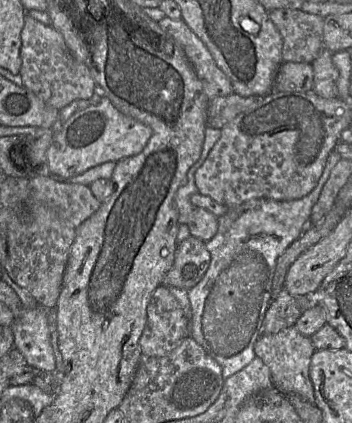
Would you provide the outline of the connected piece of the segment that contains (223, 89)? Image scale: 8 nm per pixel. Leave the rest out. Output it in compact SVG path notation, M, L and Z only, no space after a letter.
M164 17L158 23L183 48L209 99L234 93L229 78L217 66L208 48L182 19Z

